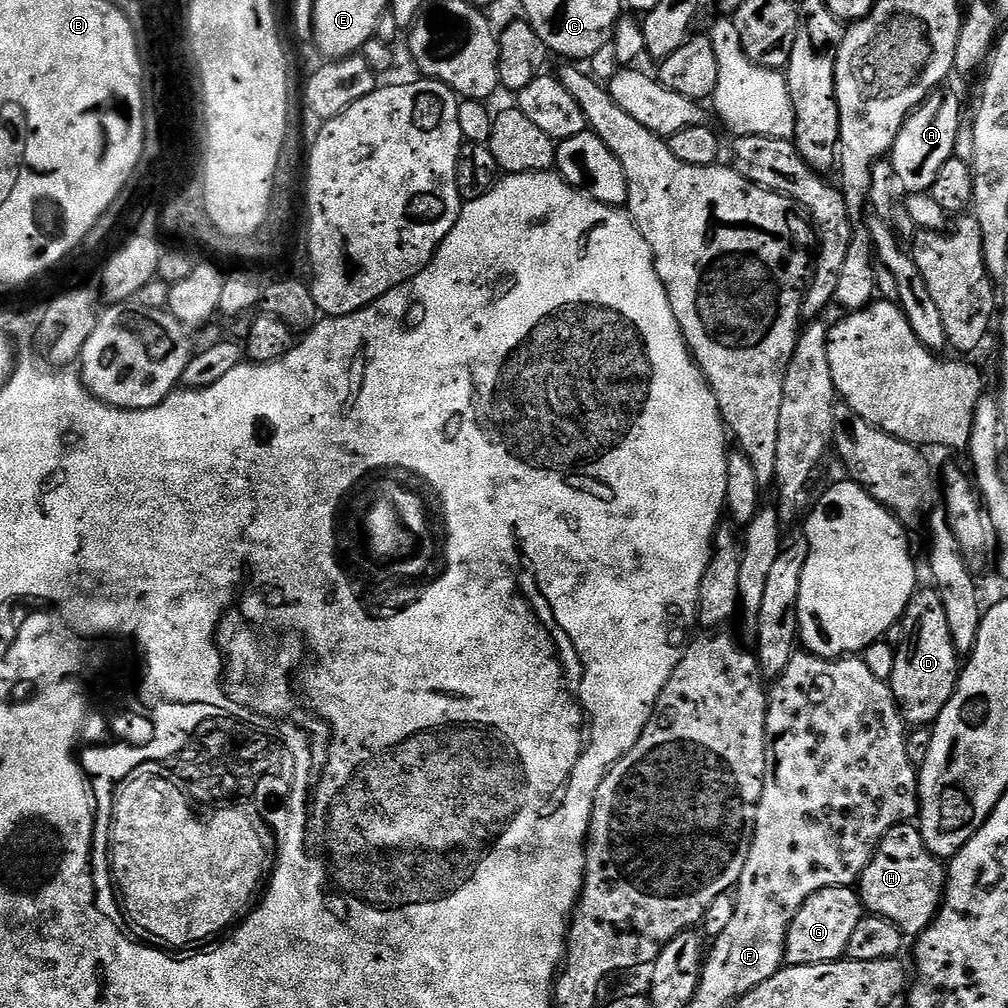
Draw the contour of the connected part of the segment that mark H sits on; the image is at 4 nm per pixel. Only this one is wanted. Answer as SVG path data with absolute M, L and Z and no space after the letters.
M909 822L884 835L870 866L860 875L858 891L865 913L894 922L905 937L915 938L930 927L939 912L945 883L945 865L929 852L919 827Z

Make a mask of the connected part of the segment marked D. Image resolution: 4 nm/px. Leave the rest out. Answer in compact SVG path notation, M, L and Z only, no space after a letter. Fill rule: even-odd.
M917 590L913 594L904 611L902 623L904 637L900 639L895 649L896 657L892 660L892 697L900 708L905 725L931 726L954 694L962 660L954 646L954 638L950 638L950 626L946 622L942 598L934 590Z

